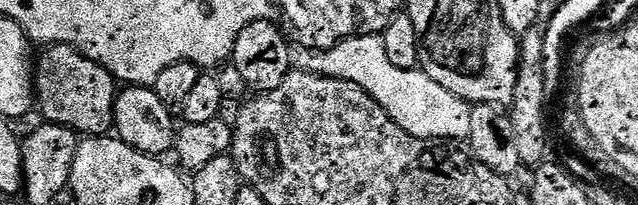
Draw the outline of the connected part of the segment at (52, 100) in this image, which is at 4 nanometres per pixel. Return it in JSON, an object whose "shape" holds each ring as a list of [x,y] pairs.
{"shape":[[[68,44],[51,46],[33,64],[33,100],[37,112],[46,123],[58,124],[60,128],[70,128],[76,134],[88,137],[104,135],[113,124],[113,77],[100,64],[92,64],[88,56],[83,56]]]}

